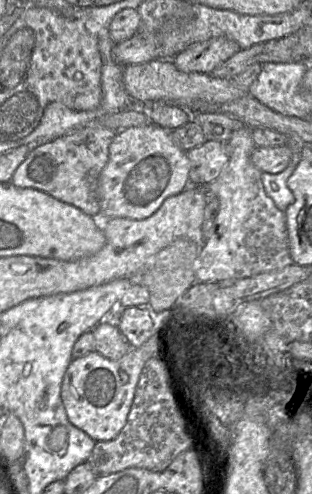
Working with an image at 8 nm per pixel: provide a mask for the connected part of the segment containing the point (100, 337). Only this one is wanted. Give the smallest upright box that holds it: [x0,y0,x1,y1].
[93,323,130,360]

